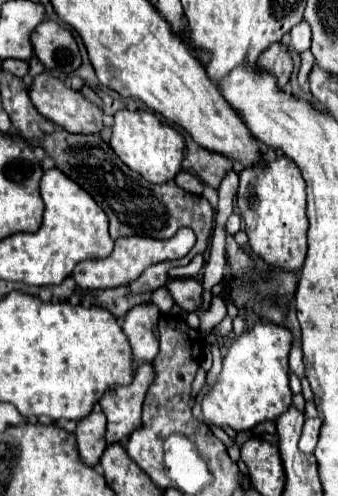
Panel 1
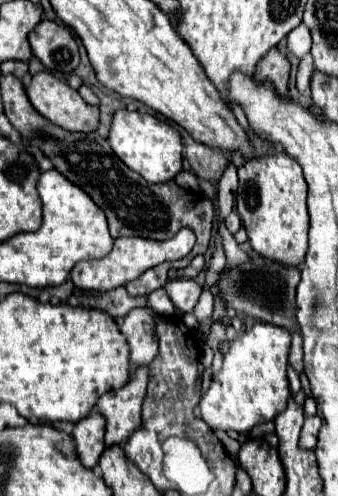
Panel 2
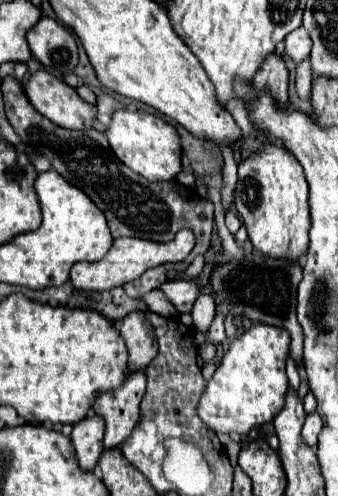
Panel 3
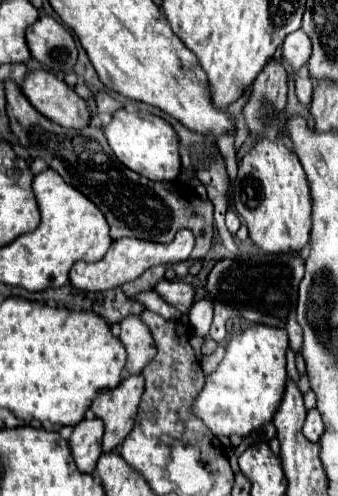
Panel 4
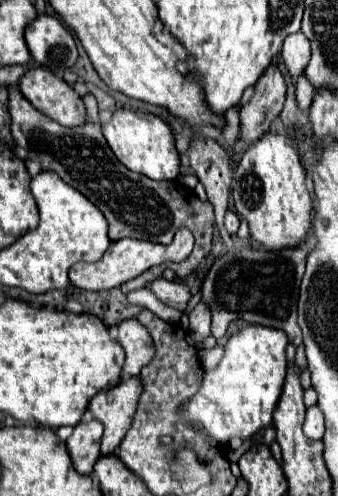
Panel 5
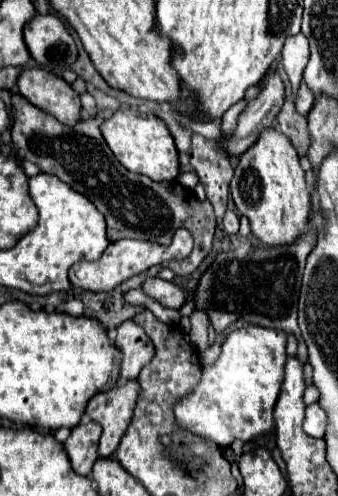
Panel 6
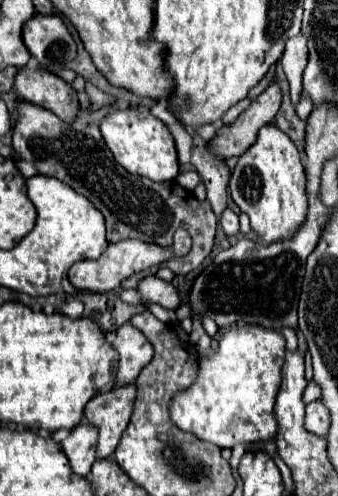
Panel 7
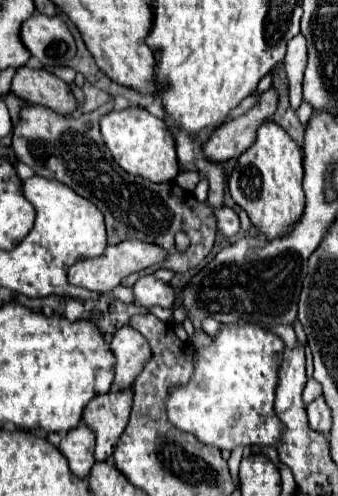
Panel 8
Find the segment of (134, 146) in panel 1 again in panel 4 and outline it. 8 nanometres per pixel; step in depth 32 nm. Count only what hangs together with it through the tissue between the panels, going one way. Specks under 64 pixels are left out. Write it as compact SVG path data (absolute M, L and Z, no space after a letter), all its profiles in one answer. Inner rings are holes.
M124 108L116 110L112 122L104 126L104 136L116 158L130 170L150 178L150 180L176 180L180 176L180 154L178 136L174 128L160 116L138 116Z

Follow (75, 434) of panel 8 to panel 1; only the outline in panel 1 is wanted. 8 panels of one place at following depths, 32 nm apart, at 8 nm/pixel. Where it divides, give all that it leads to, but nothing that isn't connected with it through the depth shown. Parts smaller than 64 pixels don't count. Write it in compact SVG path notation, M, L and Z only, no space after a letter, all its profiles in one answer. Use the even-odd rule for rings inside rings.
M92 412L86 418L82 418L74 430L76 434L76 444L80 458L86 466L96 466L106 442L104 442L104 432L106 432L106 420L102 412Z

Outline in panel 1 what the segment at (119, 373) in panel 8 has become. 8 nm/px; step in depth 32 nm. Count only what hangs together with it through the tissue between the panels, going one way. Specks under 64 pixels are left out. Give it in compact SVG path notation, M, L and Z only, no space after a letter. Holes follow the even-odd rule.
M152 304L136 306L124 316L122 330L128 336L128 342L132 346L132 358L136 364L152 362L158 354L158 334L156 334L158 318L160 312Z

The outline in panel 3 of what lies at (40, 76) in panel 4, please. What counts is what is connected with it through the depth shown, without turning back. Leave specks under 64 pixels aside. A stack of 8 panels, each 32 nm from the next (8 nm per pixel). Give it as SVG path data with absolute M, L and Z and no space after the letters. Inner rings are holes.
M46 70L34 72L24 84L24 92L42 116L68 130L90 128L96 118L92 104L84 102L74 88Z

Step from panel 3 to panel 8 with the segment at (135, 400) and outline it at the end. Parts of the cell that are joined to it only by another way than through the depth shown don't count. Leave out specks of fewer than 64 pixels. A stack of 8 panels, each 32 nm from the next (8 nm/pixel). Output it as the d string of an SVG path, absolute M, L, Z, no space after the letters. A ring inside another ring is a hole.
M112 390L96 396L84 408L82 420L96 434L96 462L110 460L132 408L132 390Z

